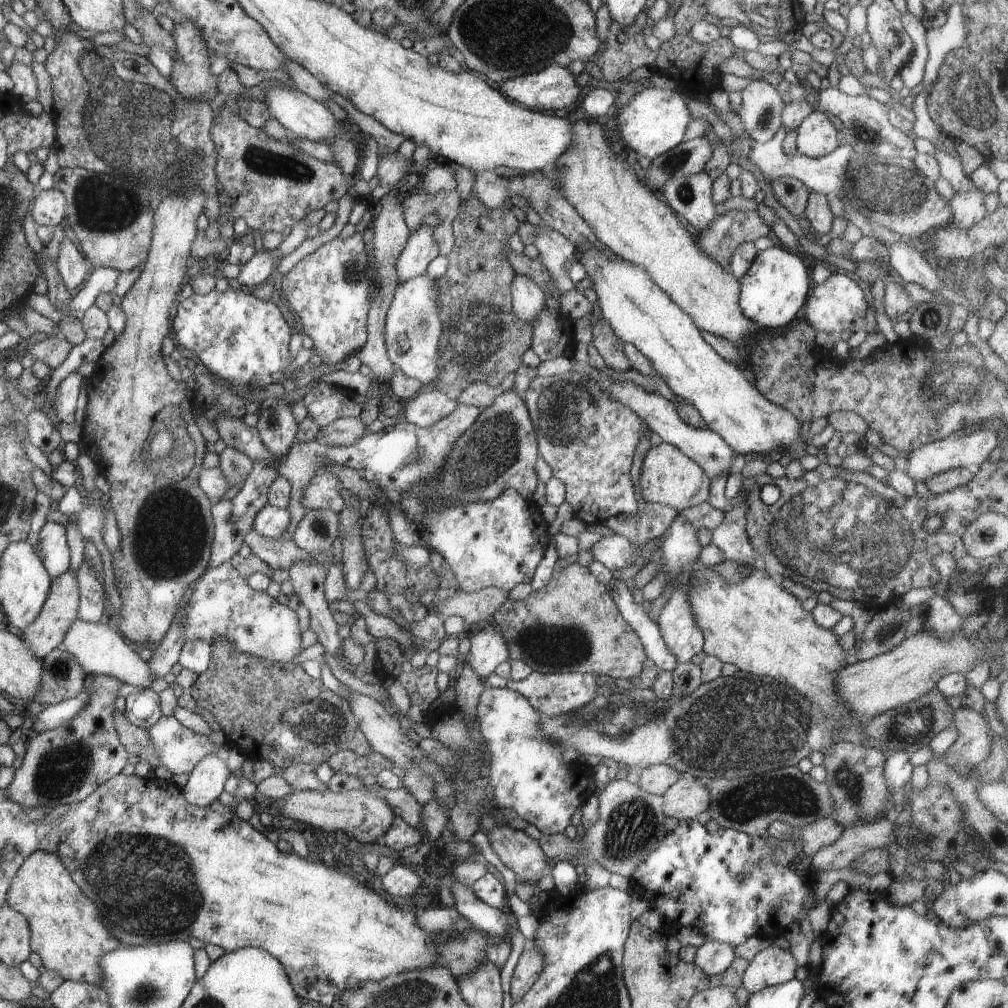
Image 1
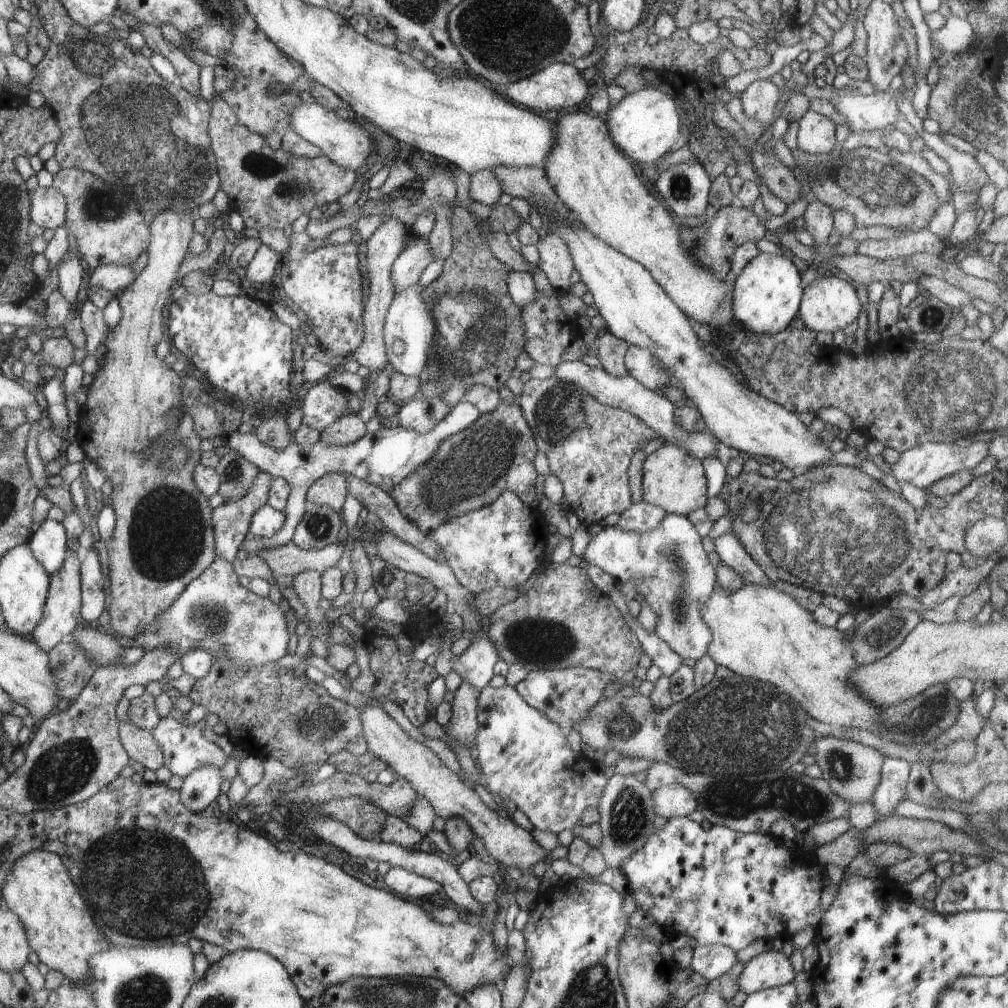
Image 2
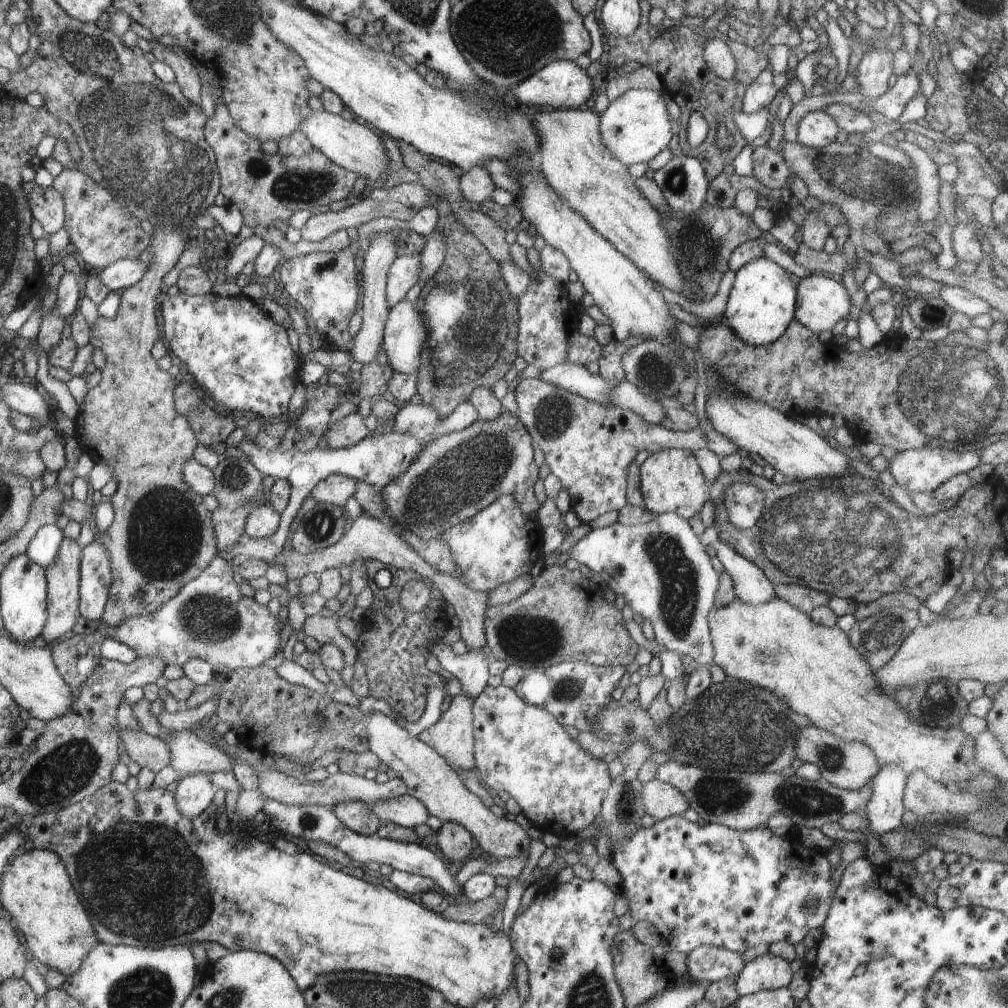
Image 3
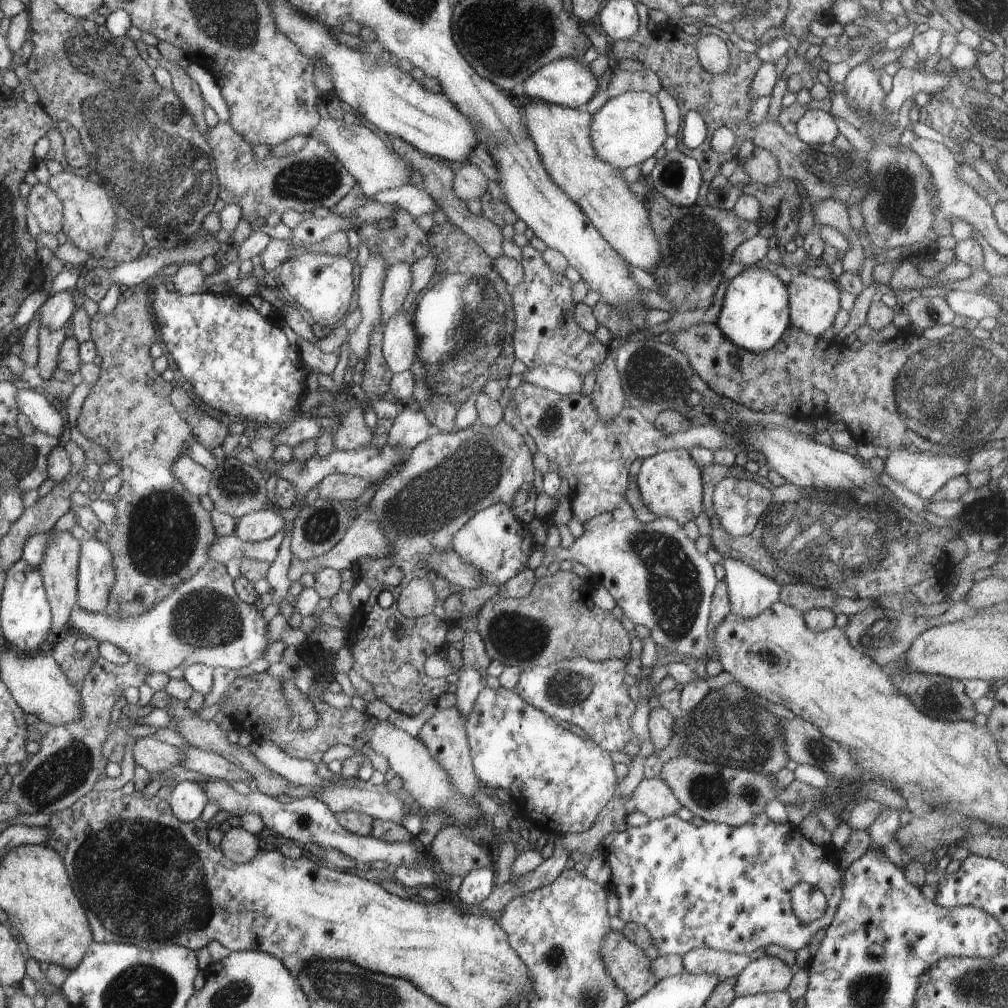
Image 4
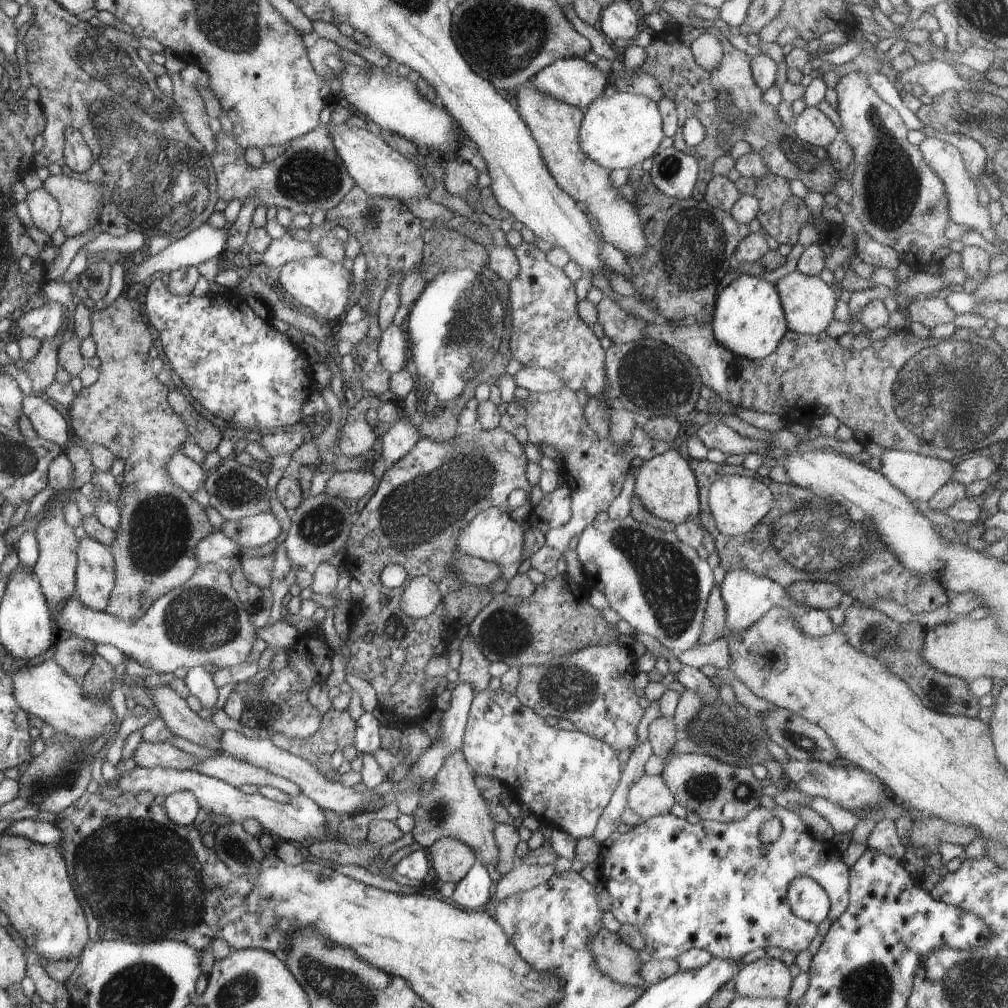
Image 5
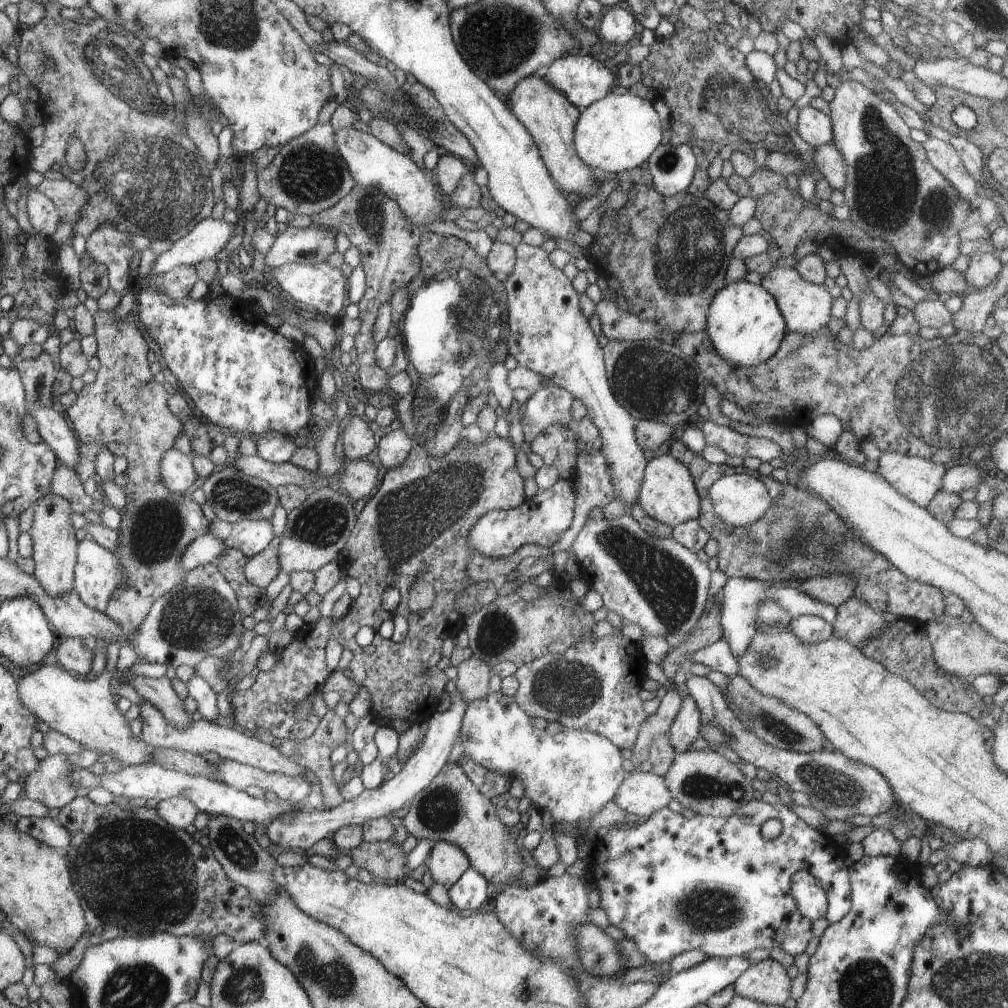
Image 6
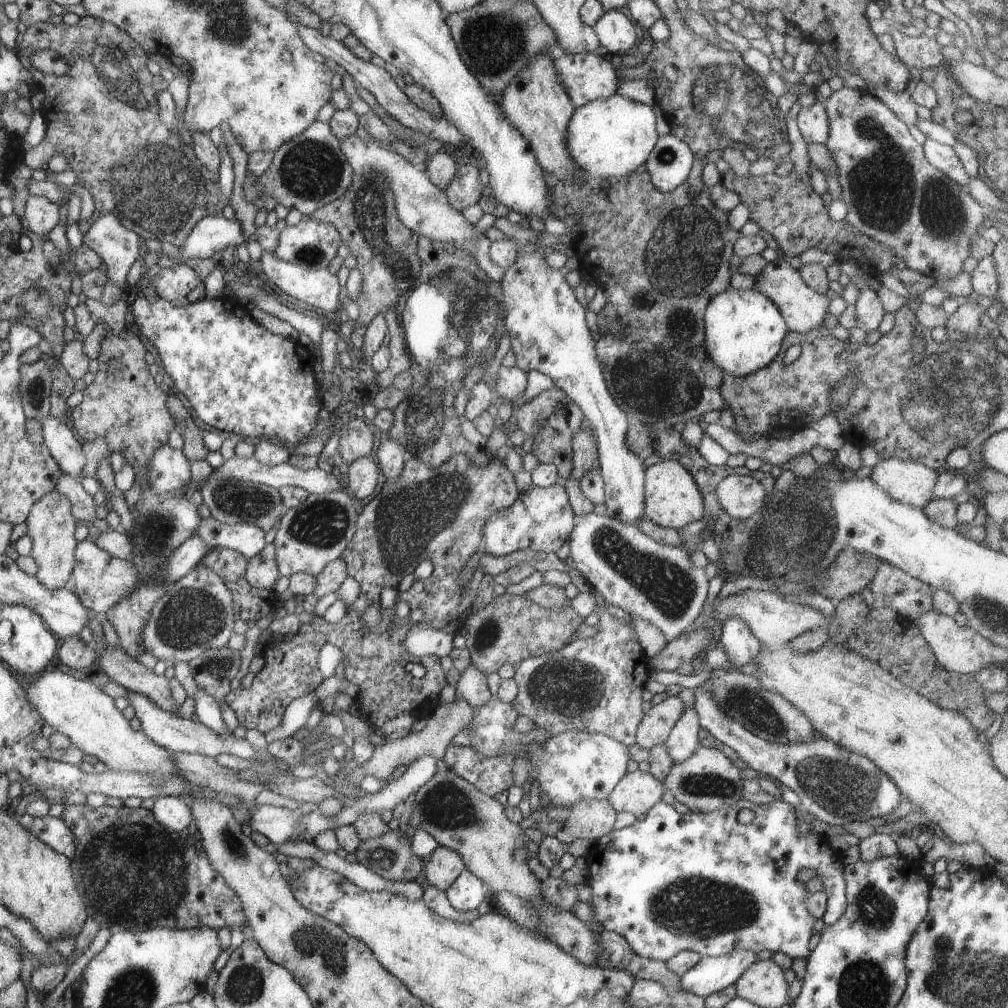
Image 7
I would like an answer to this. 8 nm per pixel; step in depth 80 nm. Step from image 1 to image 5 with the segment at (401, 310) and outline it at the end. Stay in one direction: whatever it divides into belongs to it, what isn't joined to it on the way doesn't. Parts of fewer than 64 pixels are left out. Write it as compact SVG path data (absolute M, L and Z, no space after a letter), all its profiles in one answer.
M392 324L382 332L377 351L384 370L397 373L400 369L406 368L406 362L410 358L409 340L404 324Z

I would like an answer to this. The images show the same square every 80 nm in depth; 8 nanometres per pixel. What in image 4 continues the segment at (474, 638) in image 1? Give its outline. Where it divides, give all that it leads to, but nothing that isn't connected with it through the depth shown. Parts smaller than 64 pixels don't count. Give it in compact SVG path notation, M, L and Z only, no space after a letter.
M465 663L459 670L454 672L460 675L457 681L456 692L454 696L456 703L453 707L465 718L469 717L477 694L484 688L485 682L481 673L474 668L466 667Z

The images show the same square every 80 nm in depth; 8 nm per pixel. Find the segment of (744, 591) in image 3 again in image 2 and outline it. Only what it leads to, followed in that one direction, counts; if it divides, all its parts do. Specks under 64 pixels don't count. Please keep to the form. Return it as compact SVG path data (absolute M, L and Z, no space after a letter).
M733 531L722 534L714 540L716 554L720 557L720 563L726 564L742 576L744 584L756 584L756 586L768 586L771 581L766 574L758 567L758 564L752 560L752 556L744 550L742 542L737 540Z

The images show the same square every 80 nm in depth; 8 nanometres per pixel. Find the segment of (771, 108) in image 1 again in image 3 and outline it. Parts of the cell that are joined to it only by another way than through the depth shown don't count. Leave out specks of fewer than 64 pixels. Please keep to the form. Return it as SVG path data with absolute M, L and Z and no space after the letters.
M770 68L765 69L746 90L741 110L744 113L754 114L760 108L769 108L771 102L778 94L774 86L773 73Z

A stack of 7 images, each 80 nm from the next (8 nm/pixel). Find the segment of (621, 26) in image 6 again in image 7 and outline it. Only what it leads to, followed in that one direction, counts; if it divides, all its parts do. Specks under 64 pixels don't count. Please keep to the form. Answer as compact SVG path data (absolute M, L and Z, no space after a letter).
M609 10L598 19L598 22L594 24L593 29L596 36L599 38L599 43L602 48L608 50L608 56L619 55L622 56L627 53L635 51L638 46L638 36L636 35L636 29L638 25L630 20L628 16L625 16L618 10Z

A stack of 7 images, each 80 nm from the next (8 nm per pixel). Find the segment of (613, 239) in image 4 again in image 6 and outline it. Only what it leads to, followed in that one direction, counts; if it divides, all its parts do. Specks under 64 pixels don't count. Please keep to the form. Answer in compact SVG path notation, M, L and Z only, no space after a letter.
M542 71L525 76L517 82L509 94L512 108L510 110L534 139L542 160L557 186L567 193L581 194L584 198L592 197L601 185L601 174L578 158L573 144L573 130L581 109L576 108L555 86L549 85L543 76Z

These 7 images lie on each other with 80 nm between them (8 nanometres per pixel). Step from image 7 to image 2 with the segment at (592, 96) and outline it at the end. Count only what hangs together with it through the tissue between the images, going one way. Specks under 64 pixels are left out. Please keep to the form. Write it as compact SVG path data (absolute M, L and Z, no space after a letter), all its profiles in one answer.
M552 63L544 67L540 72L534 73L529 77L517 80L506 88L506 96L516 104L522 104L532 110L542 110L550 112L557 110L559 112L568 111L569 108L576 108L582 104L588 96L588 81L574 65L570 63Z

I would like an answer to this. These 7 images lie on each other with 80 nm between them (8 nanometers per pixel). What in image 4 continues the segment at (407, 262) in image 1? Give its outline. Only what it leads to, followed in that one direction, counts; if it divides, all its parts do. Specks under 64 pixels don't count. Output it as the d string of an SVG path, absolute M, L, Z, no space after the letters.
M402 261L393 264L386 272L380 297L381 322L385 325L396 313L400 313L412 282L412 269Z

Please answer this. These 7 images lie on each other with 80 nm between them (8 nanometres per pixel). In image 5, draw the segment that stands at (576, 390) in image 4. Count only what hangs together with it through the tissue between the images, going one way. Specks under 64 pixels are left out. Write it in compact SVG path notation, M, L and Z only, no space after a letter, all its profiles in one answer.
M522 367L514 376L519 391L524 393L547 393L567 386L567 380L548 369Z

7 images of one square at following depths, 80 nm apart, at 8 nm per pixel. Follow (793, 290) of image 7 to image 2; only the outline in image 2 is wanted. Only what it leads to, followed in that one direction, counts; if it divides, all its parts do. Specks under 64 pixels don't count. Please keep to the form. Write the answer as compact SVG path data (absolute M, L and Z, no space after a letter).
M824 272L823 276L812 280L809 286L803 289L803 298L797 316L809 330L816 333L834 333L844 329L859 318L861 311L860 300L855 289L855 284L851 284L841 275Z

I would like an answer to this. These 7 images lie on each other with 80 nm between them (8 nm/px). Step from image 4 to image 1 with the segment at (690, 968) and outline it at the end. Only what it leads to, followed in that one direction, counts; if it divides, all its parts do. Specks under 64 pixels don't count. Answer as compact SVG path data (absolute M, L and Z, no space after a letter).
M706 940L696 949L693 963L711 978L724 972L734 962L734 959L733 946Z

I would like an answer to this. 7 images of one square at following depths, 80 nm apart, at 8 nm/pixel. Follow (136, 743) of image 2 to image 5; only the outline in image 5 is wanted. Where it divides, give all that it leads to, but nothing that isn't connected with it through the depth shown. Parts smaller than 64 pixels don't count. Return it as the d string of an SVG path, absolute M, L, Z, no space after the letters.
M140 741L133 756L141 767L164 767L179 771L194 771L199 760L168 743L147 743Z

